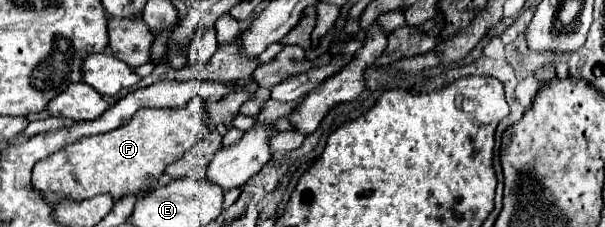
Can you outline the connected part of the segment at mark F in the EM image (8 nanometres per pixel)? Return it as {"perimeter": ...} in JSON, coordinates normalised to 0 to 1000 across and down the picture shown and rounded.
{"perimeter":[[[321,436],[317,454],[307,454],[301,480],[235,480],[228,489],[215,542],[182,577],[182,586],[165,586],[152,604],[136,604],[93,674],[66,700],[56,744],[53,744],[53,824],[69,850],[69,868],[93,859],[96,877],[112,877],[112,885],[139,885],[155,859],[179,850],[185,859],[188,885],[198,885],[202,868],[212,859],[241,859],[261,824],[261,789],[268,780],[271,744],[301,700],[307,665],[314,665],[324,621],[337,612],[344,595],[340,559],[340,454],[334,436]]]}

